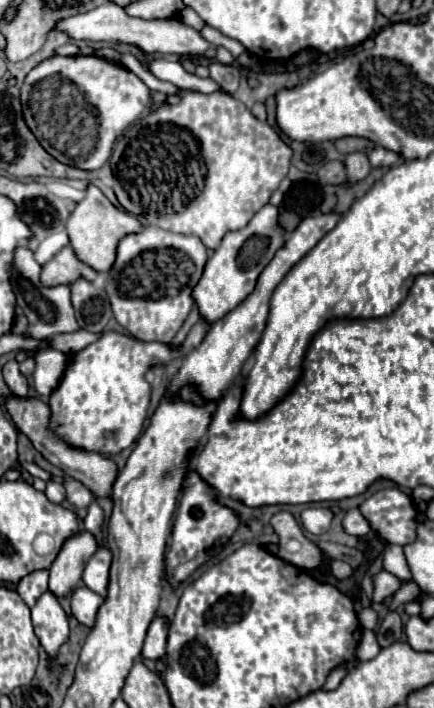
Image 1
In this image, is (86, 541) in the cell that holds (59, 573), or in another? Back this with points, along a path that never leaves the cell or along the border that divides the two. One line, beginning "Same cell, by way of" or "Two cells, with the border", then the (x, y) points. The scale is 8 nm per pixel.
Same cell, by way of (60, 563)

